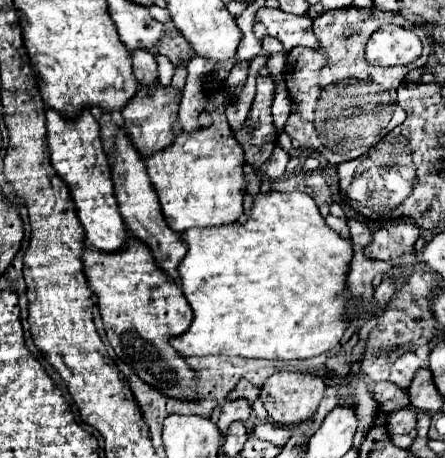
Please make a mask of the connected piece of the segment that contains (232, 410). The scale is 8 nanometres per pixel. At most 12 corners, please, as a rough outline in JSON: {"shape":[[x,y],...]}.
{"shape":[[234,399],[222,405],[218,427],[228,431],[232,421],[250,417],[250,401]]}

